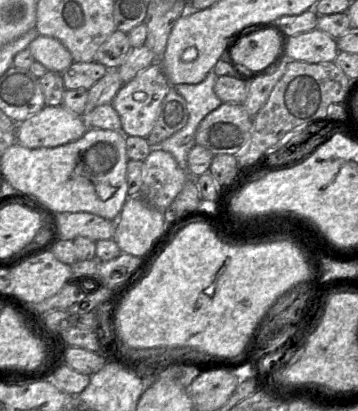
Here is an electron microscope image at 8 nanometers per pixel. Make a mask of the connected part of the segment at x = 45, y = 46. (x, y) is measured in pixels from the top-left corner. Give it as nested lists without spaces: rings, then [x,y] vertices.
[[[38,35],[28,49],[34,60],[50,72],[62,73],[74,62],[69,50],[53,37]]]

